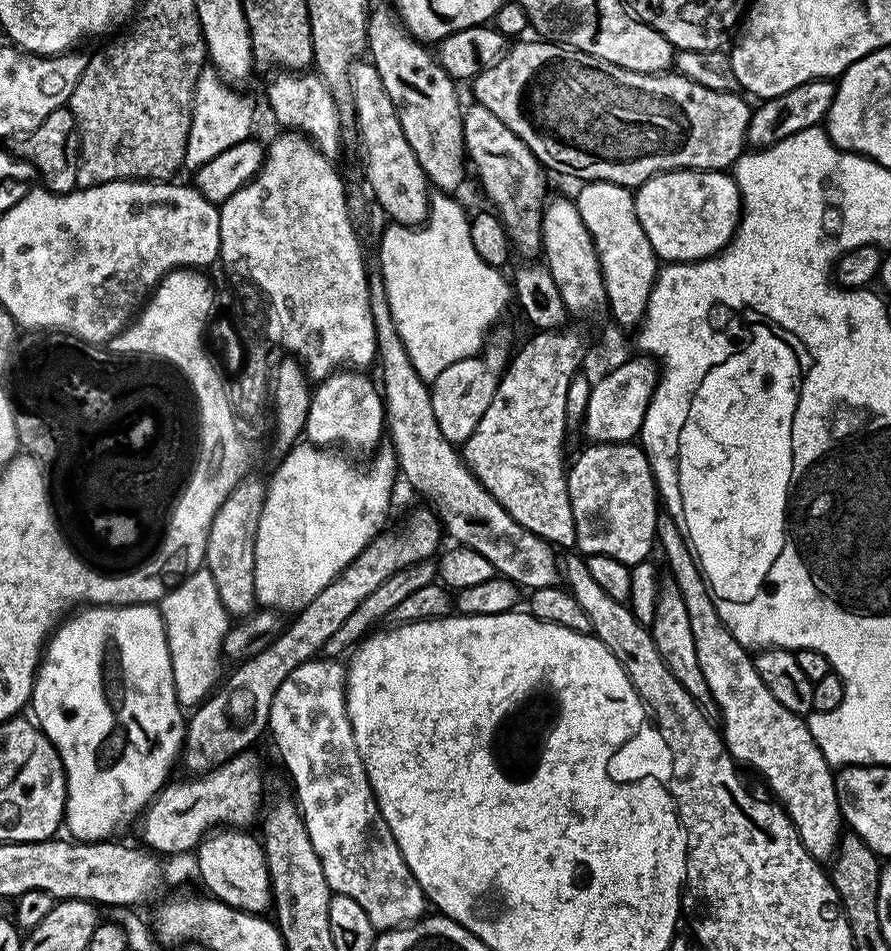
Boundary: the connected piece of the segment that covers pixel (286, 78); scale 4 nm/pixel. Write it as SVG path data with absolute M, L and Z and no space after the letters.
M280 70L275 74L277 76L268 84L268 104L272 107L272 112L276 115L277 122L284 124L280 126L285 129L307 136L312 141L312 145L322 155L336 158L336 155L340 152L340 119L342 119L342 114L323 80L308 70Z

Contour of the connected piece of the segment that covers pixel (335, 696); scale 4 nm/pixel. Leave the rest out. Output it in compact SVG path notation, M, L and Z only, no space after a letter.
M313 658L295 668L274 694L267 731L270 736L272 732L280 760L296 787L294 799L310 834L310 842L322 862L322 874L326 874L326 882L333 893L354 898L354 902L366 910L366 918L370 918L377 930L403 928L425 915L426 897L410 866L406 866L406 858L402 858L402 850L398 850L390 826L386 826L373 801L362 758L358 758L358 746L354 746L354 730L350 726L344 697L346 668L340 663L336 658Z

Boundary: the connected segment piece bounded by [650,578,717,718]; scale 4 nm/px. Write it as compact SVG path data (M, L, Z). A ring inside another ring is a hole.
M670 578L661 579L656 589L656 609L654 610L654 622L650 625L650 631L654 638L654 646L658 646L658 654L662 654L662 662L682 682L682 690L694 698L694 702L704 712L704 715L712 718L717 715L714 694L710 694L710 686L706 686L706 678L702 674L702 666L698 666L698 650L694 650L694 633L690 630L690 617L686 610L686 602L682 598L682 590Z

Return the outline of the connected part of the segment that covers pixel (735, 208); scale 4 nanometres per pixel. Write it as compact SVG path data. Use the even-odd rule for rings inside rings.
M727 171L663 172L635 189L636 213L650 246L664 262L695 262L728 247L740 224L742 205L735 175Z

